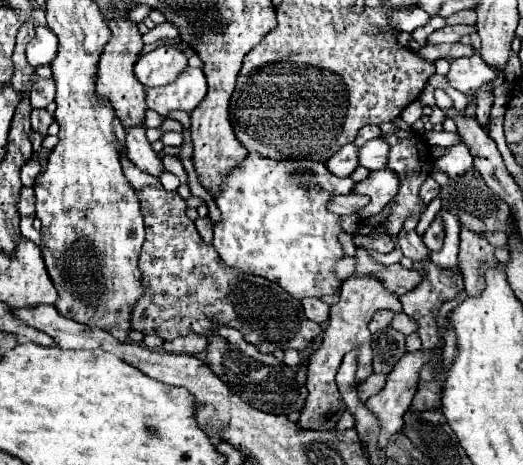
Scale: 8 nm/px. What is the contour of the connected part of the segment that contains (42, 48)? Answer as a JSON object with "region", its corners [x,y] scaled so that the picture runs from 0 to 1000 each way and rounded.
{"region":[[[69,56],[69,73],[50,103],[54,138],[57,142],[96,138],[107,120],[107,103],[111,103],[111,82],[103,77],[103,69],[96,69],[92,56]]]}

